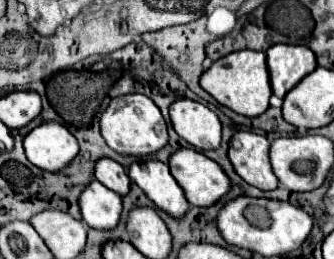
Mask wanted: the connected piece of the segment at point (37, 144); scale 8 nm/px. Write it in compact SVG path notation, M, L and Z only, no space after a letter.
M45 121L25 139L27 159L45 171L61 171L79 153L77 139L59 121Z

